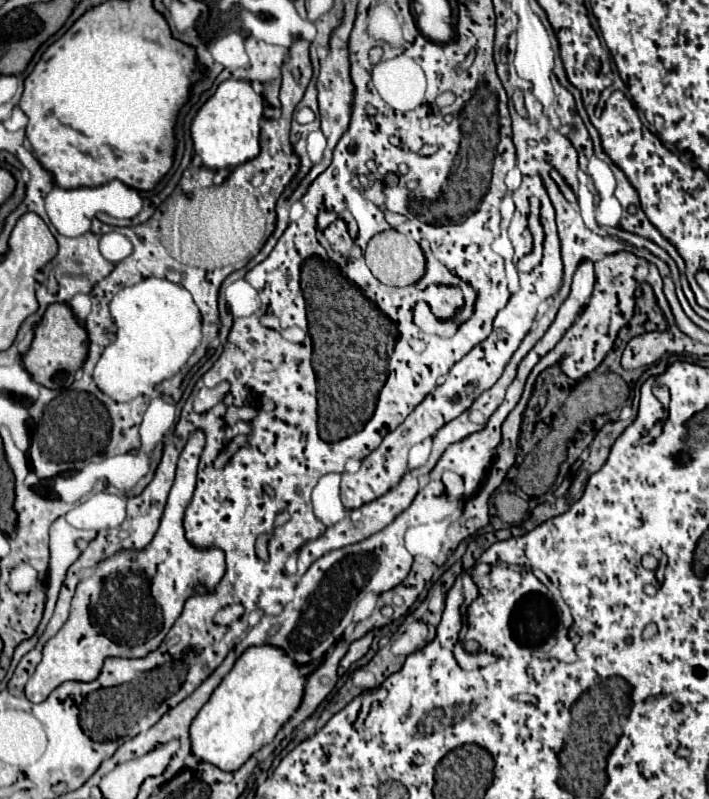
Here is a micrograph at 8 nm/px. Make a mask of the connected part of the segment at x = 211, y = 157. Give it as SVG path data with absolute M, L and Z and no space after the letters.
M225 80L215 94L199 108L191 122L193 150L211 170L235 168L259 154L259 122L263 118L263 98L253 92L249 82Z

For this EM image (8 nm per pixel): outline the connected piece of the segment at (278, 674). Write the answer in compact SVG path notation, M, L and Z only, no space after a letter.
M251 646L235 662L211 698L195 716L189 736L191 752L223 772L239 770L259 748L269 744L303 700L305 678L299 666L275 646Z

